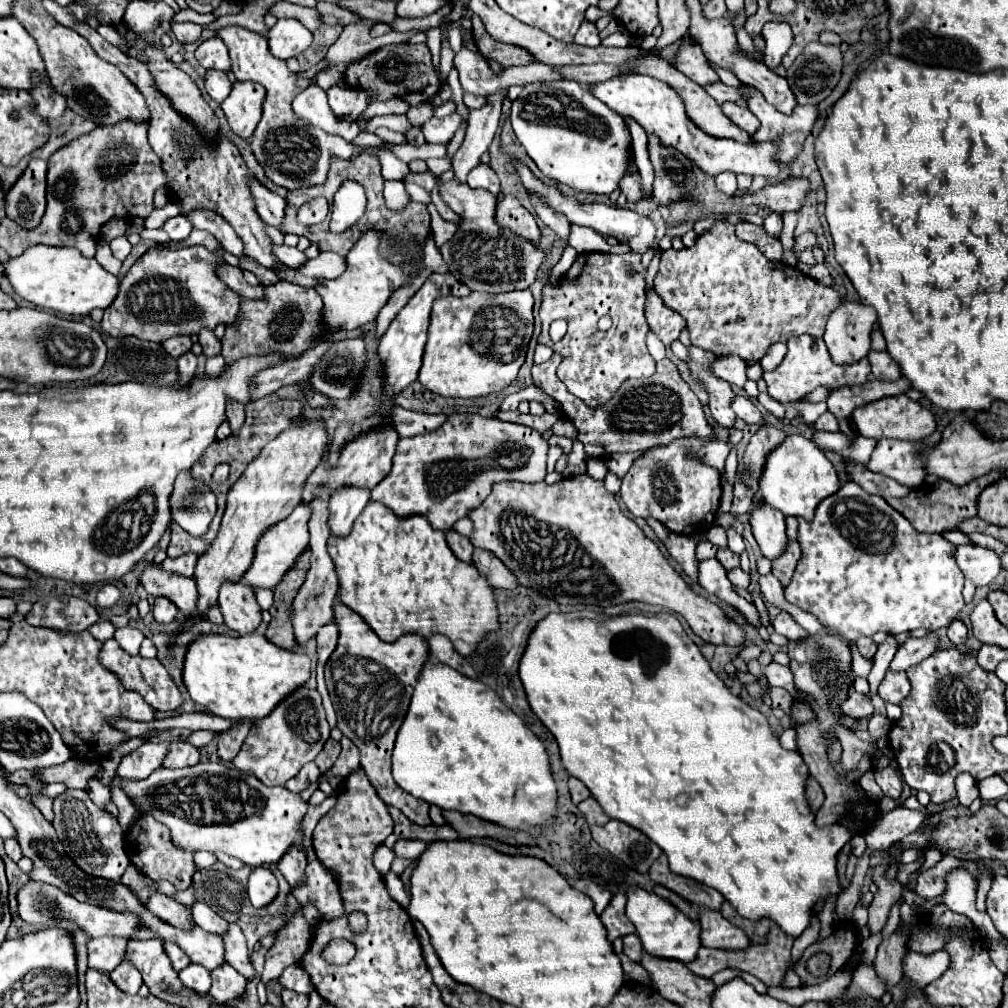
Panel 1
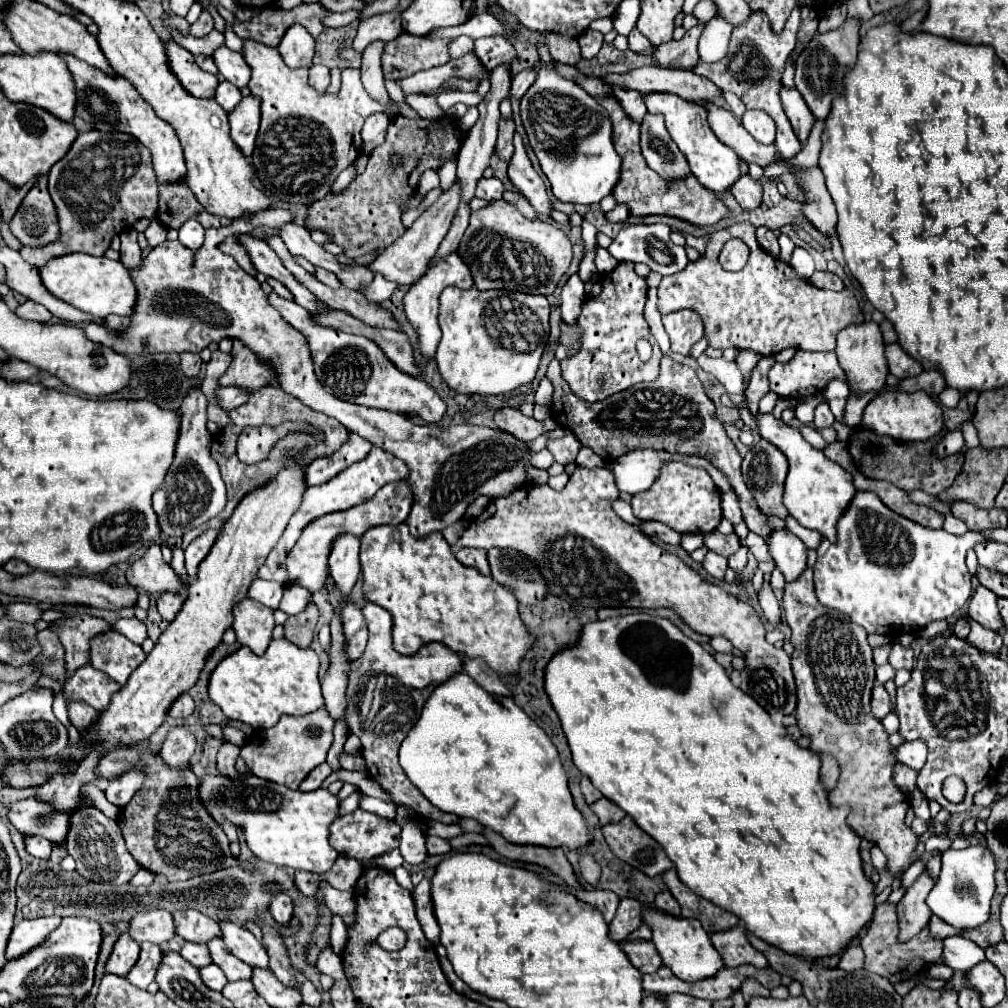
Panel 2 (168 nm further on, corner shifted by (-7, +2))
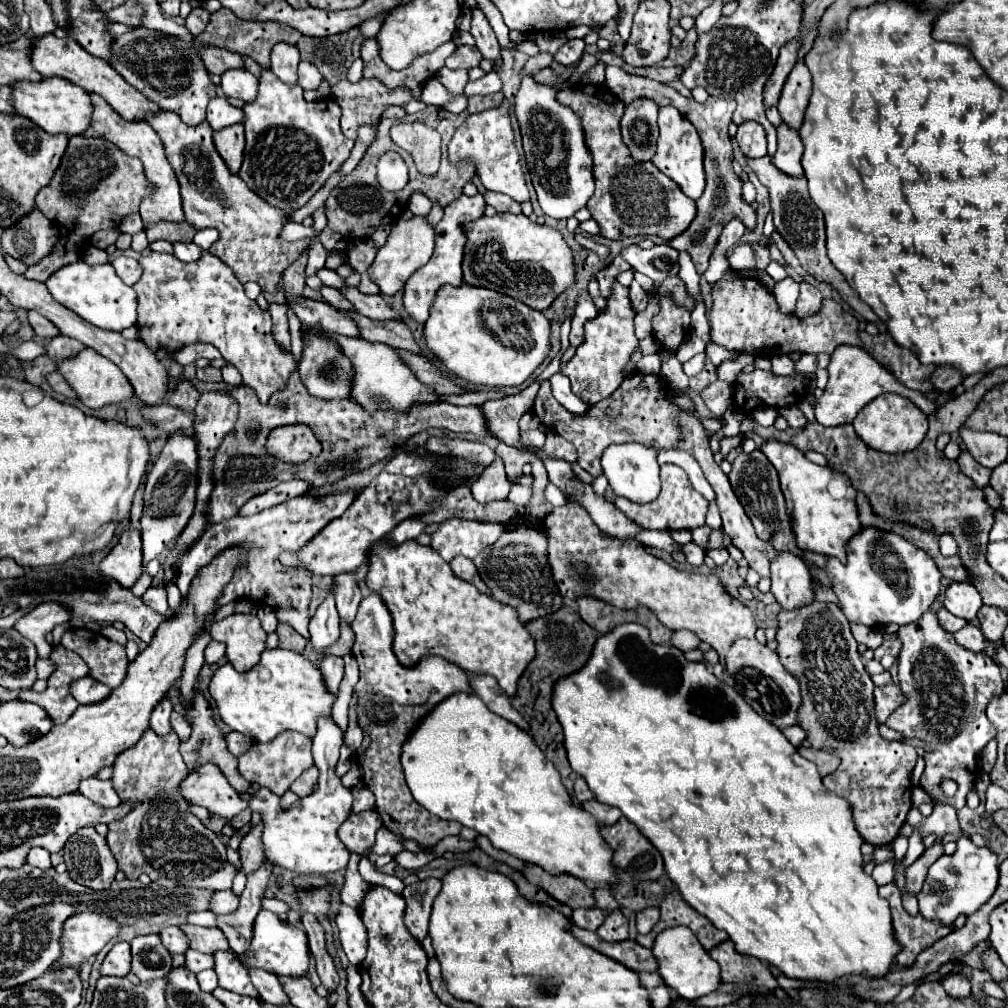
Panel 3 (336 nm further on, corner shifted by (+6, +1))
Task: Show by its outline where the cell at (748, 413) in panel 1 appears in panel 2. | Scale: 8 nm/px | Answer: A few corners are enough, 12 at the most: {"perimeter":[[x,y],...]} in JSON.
{"perimeter":[[757,415],[787,457],[783,501],[803,527],[837,541],[855,497],[851,473],[799,429]]}

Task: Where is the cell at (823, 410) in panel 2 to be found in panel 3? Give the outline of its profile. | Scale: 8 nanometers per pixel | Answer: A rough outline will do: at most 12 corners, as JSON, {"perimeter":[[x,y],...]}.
{"perimeter":[[796,406],[780,408],[790,428],[804,428],[806,418]]}

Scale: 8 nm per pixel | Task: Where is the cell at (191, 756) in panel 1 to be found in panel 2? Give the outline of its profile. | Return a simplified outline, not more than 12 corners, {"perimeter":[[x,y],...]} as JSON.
{"perimeter":[[171,727],[161,757],[171,767],[189,765],[195,737]]}

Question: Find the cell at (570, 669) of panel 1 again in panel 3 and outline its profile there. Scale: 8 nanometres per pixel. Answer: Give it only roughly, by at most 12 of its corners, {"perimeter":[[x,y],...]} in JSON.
{"perimeter":[[624,622],[556,682],[570,768],[740,954],[884,976],[850,804]]}

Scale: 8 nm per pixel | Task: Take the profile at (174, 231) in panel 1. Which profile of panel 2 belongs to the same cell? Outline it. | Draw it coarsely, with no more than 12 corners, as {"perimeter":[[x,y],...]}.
{"perimeter":[[197,221],[181,227],[181,243],[191,251],[203,245],[205,229]]}

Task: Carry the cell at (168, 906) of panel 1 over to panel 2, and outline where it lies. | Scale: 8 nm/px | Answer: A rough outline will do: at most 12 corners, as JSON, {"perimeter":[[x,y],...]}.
{"perimeter":[[197,911],[175,913],[177,935],[193,943],[221,937],[217,921]]}

